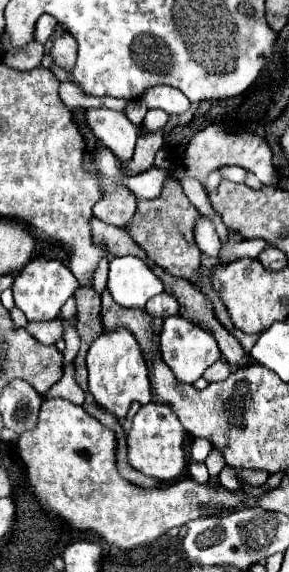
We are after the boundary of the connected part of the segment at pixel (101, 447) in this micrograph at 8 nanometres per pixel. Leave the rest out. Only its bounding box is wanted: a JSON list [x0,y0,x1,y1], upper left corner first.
[17,399,249,549]

